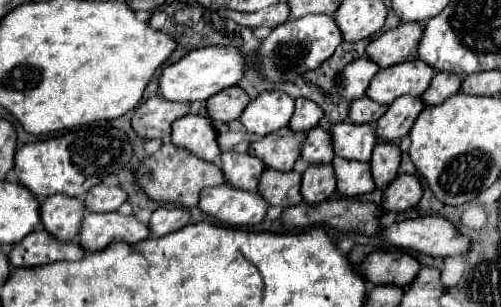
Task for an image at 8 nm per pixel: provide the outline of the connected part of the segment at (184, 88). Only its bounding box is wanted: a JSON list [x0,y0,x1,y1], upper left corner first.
[160,46,246,102]

